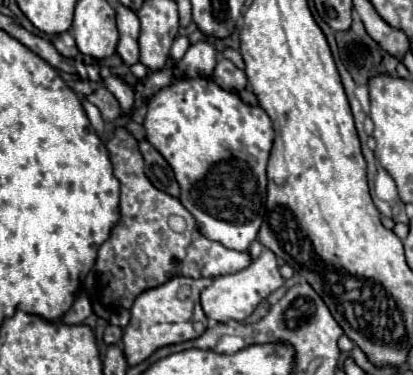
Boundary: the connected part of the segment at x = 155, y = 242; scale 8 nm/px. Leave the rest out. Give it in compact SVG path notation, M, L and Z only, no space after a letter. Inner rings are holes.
M117 128L107 142L113 162L113 174L121 182L121 220L113 228L111 238L99 248L95 272L99 276L99 290L105 306L129 310L139 294L157 288L173 276L187 278L215 278L235 274L251 264L247 252L229 250L219 242L207 240L177 198L157 190L143 172L143 158L137 140L127 128ZM169 216L181 216L187 222L187 232L177 234L169 228Z

